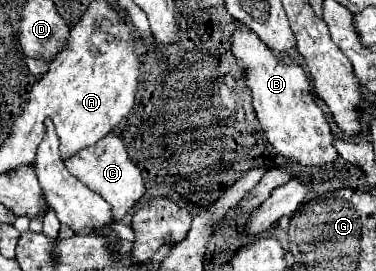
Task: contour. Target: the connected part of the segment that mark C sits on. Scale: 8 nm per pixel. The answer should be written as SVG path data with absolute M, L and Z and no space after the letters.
M114 133L102 137L96 145L84 147L84 151L78 151L78 155L64 159L64 165L68 167L68 171L72 175L76 175L88 187L94 187L94 191L102 193L102 197L112 205L114 221L120 221L146 191L140 169L128 159L128 153L126 153L122 139L116 137Z

